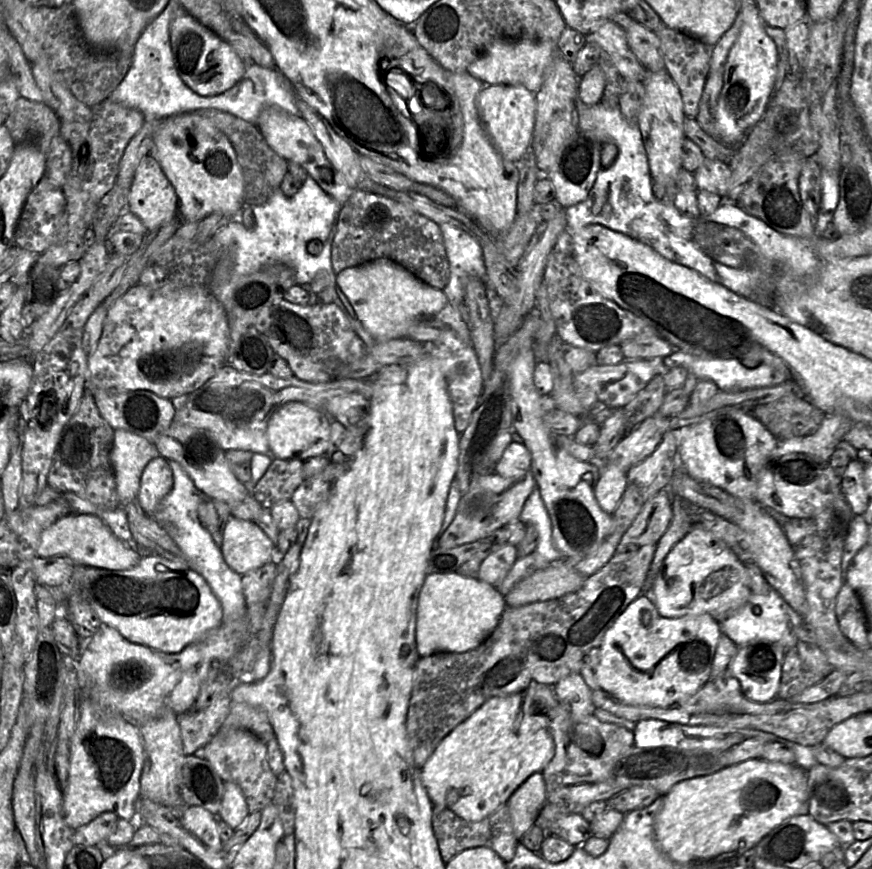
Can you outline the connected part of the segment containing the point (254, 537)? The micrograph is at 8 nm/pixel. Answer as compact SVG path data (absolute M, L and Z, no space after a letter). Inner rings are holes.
M235 517L226 524L221 550L227 565L240 575L278 557L276 546L255 522Z

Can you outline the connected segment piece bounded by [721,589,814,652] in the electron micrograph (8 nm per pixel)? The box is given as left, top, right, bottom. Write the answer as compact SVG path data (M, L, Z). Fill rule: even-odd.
M770 589L764 595L752 593L748 602L721 623L721 630L737 647L757 642L770 642L781 644L786 652L796 648L798 639L811 642L814 637L813 633L804 624L803 617L774 589Z

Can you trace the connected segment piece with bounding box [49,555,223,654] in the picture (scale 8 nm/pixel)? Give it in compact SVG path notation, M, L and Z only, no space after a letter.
M149 555L148 557L144 557L140 561L140 563L125 570L109 570L83 565L75 565L74 572L67 582L59 586L49 588L52 592L54 599L59 604L59 609L61 609L60 607L62 606L62 604L65 604L70 596L79 595L92 608L92 610L97 615L99 620L103 623L103 625L113 627L123 637L131 642L144 644L162 653L172 654L184 650L184 648L188 645L202 639L205 635L218 628L223 622L223 611L221 604L217 597L214 595L206 580L200 574L191 569L186 562L174 561L166 558L163 559L159 556Z

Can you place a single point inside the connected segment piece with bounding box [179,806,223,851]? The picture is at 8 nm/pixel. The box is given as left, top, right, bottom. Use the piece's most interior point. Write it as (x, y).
(200, 822)

